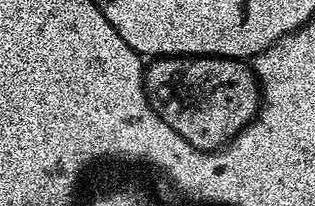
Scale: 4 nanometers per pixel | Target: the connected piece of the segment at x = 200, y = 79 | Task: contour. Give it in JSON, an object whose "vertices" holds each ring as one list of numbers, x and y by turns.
{"vertices":[[157,58,147,63,144,72,144,91,148,94,148,103,152,105,154,112,158,112,158,116,162,116,162,120,166,120,166,124,170,124,170,128,174,128,174,132,178,132,178,136,182,136,182,140,186,140,199,150,213,151,225,146,239,130,252,123,262,105,262,91,255,69,247,61,239,58]]}

